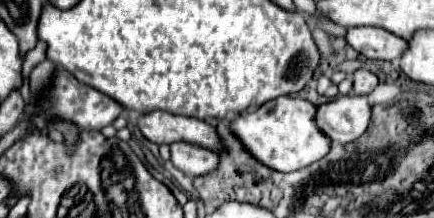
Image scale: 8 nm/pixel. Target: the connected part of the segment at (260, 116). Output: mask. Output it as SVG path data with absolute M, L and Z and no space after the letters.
M278 97L252 113L238 115L230 123L230 129L256 161L270 169L286 173L322 159L330 149L330 139L324 133L318 133L318 127L314 125L314 113L316 105L306 99Z

